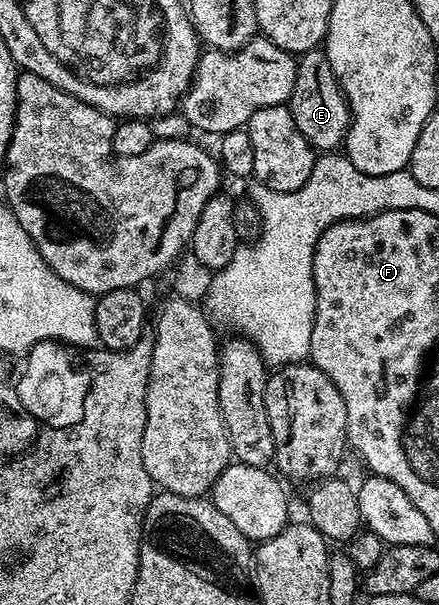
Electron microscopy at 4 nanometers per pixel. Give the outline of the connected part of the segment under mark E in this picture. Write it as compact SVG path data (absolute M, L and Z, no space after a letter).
M323 47L312 48L297 59L294 90L286 106L294 118L294 126L302 130L306 142L310 142L313 149L328 154L343 145L348 137L348 127L352 125L352 111L348 109L348 100Z

